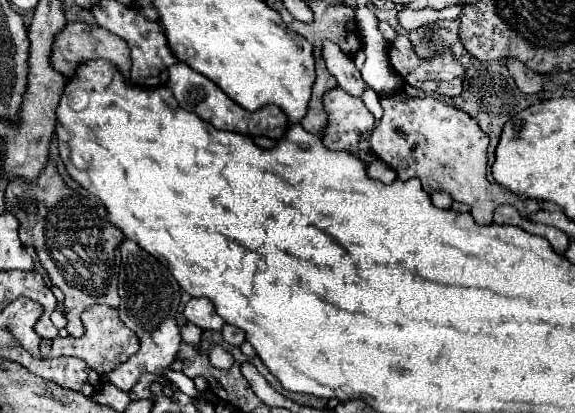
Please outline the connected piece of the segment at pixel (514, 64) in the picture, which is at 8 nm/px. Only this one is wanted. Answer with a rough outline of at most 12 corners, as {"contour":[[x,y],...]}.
{"contour":[[507,59],[509,73],[523,93],[539,93],[539,73],[519,59]]}

